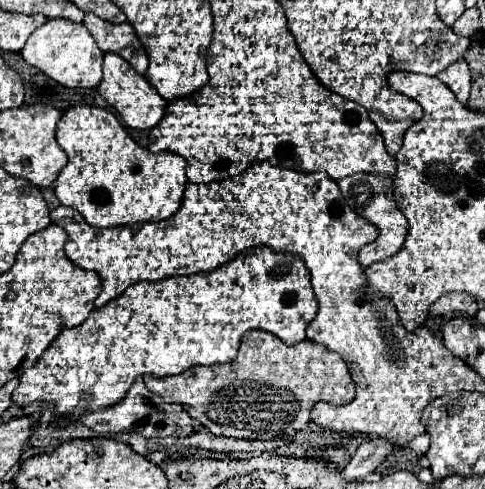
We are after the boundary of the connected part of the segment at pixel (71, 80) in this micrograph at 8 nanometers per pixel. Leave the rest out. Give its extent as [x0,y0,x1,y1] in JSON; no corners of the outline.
[21,19,103,87]

